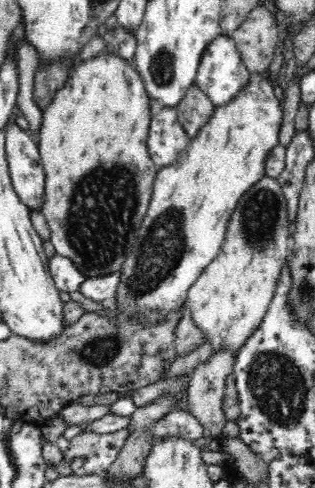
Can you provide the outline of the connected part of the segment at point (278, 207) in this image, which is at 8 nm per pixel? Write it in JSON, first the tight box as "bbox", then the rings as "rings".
{"bbox":[186,175,290,350],"rings":[[[266,175],[255,183],[242,196],[227,224],[226,238],[223,239],[220,253],[191,285],[186,301],[194,323],[204,332],[205,339],[212,343],[213,349],[227,347],[239,350],[268,312],[281,270],[287,263],[287,256],[290,255],[286,203],[278,180]]]}

